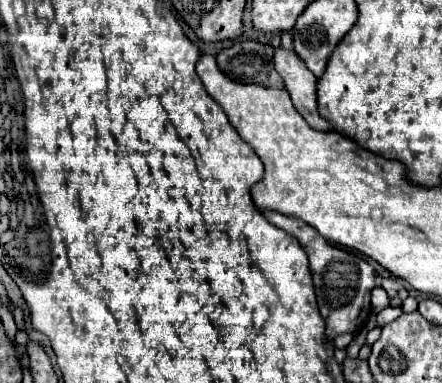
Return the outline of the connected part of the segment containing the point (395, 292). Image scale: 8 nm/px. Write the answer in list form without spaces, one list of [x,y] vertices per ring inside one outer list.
[[[384,278],[382,280],[382,288],[388,292],[390,298],[400,298],[400,300],[406,300],[408,298],[408,290],[402,282],[398,280],[390,280],[390,278]]]

